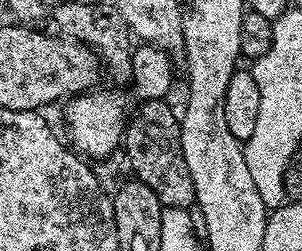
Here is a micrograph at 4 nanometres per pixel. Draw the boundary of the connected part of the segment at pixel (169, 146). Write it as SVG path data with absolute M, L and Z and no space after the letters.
M164 98L142 102L133 118L126 124L123 150L127 155L128 168L136 180L151 187L160 199L162 208L190 208L195 202L195 187L181 145L180 118Z

